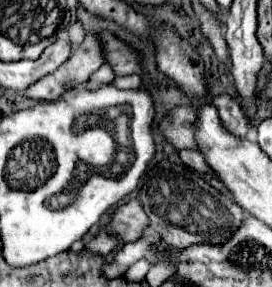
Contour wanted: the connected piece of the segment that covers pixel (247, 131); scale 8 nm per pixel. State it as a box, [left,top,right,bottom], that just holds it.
[211,94,256,140]

